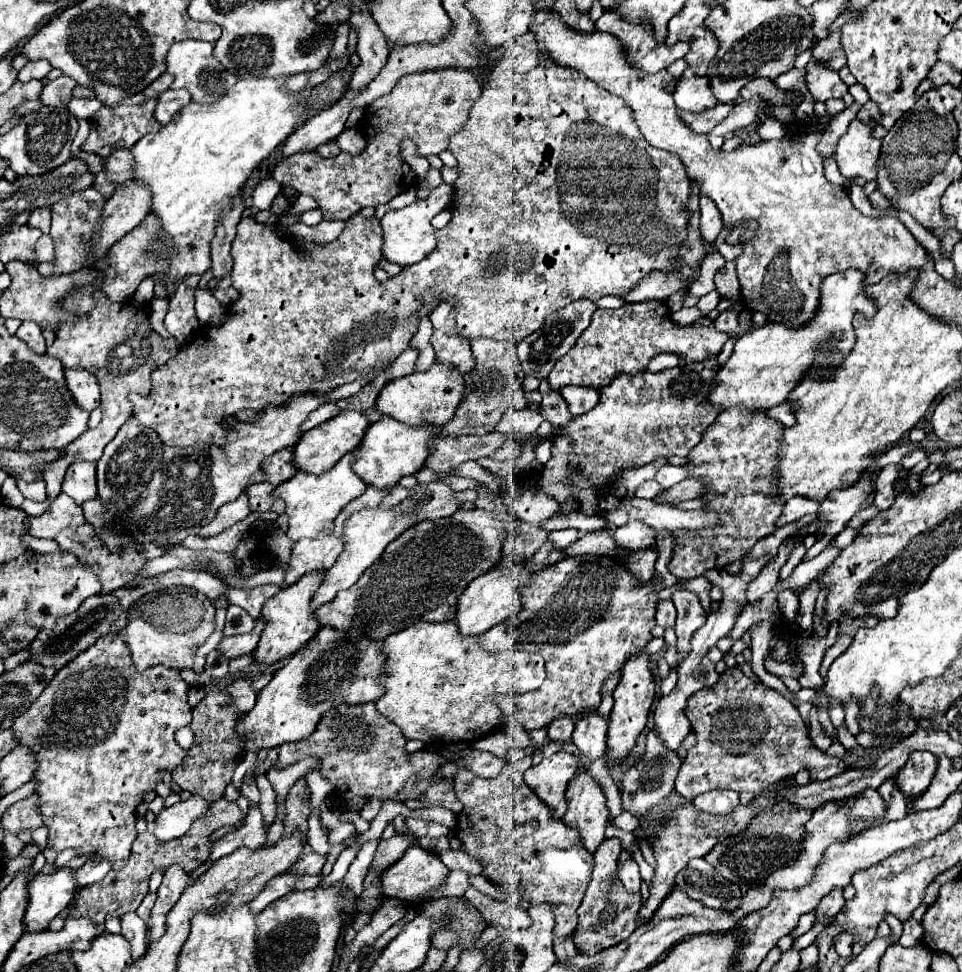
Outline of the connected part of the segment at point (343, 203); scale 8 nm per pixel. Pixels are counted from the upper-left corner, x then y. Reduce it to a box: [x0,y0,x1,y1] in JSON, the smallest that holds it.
[273,70,481,220]

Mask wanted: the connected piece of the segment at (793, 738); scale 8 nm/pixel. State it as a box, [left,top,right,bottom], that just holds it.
[675,666,847,802]

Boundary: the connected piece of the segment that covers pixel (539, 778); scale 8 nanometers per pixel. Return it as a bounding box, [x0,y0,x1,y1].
[525,752,579,816]

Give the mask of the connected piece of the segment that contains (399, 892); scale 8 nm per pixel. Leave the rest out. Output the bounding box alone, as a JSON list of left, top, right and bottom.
[381,844,449,902]

